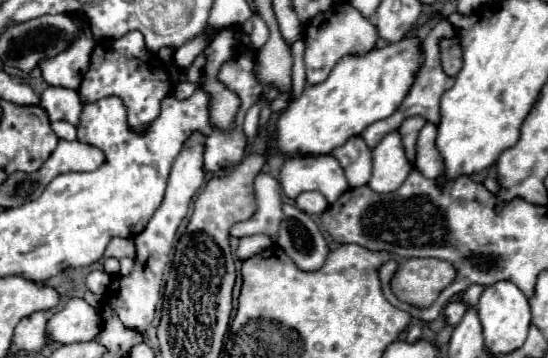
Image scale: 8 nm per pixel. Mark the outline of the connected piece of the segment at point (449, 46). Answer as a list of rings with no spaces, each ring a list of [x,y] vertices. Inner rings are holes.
[[[444,40],[440,44],[442,48],[442,66],[446,70],[446,74],[456,76],[460,66],[462,66],[462,50],[460,50],[460,42],[458,40]]]

